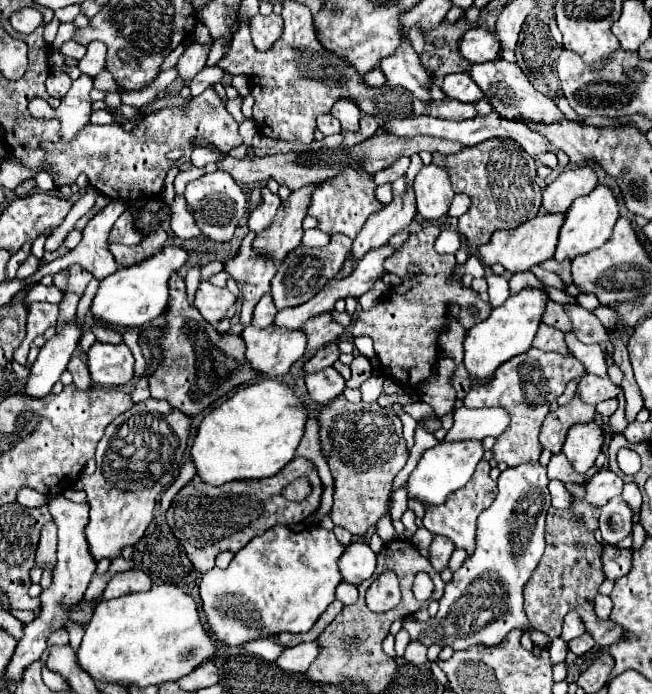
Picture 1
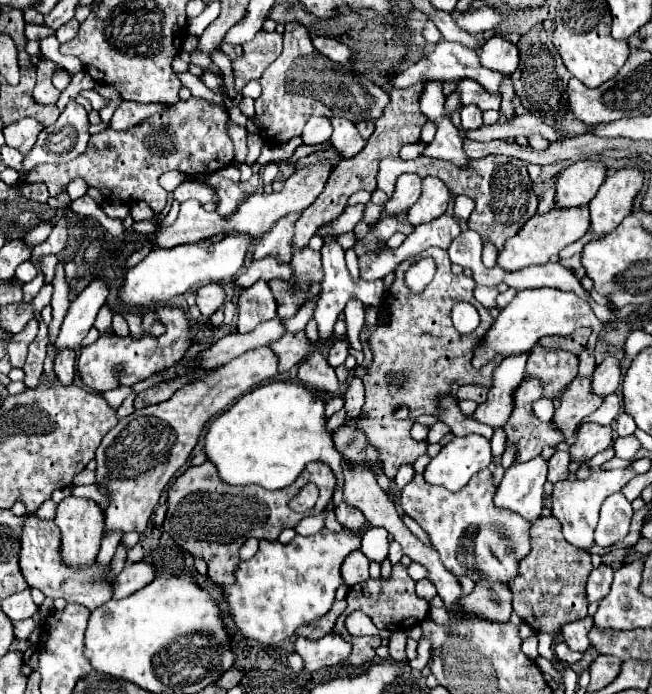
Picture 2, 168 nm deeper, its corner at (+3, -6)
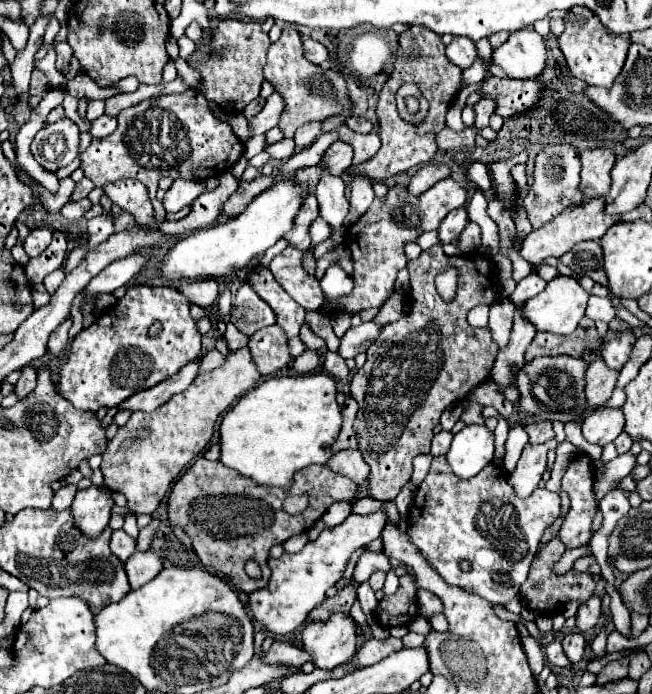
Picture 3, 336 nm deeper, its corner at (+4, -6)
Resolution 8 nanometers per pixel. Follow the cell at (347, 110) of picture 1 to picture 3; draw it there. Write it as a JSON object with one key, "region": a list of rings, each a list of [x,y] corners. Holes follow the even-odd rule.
{"region":[[[341,125],[339,129],[339,135],[343,141],[351,143],[353,149],[355,149],[355,157],[353,157],[353,165],[359,165],[359,163],[365,163],[369,161],[381,147],[381,141],[379,141],[379,135],[375,131],[367,133],[367,135],[361,135],[361,133],[355,133],[351,131],[349,127]]]}

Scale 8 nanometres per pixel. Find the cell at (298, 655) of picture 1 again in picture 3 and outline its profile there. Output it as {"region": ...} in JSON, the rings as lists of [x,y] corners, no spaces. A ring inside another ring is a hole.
{"region":[[[333,613],[327,621],[309,621],[301,633],[303,649],[315,657],[319,669],[335,669],[357,651],[357,623],[349,613]]]}

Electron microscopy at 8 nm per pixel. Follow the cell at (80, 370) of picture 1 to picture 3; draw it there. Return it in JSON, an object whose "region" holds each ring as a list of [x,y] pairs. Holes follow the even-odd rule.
{"region":[[[67,319],[65,323],[61,323],[57,327],[57,331],[53,331],[53,335],[49,335],[49,343],[47,343],[49,353],[53,353],[57,357],[63,357],[65,355],[65,347],[69,345],[69,339],[67,339],[69,327],[71,327],[71,319]]]}

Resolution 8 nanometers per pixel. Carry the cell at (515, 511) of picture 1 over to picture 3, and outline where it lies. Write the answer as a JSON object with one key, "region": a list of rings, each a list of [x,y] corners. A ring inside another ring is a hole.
{"region":[[[555,439],[544,444],[532,445],[527,443],[525,445],[521,459],[517,463],[517,469],[509,475],[509,481],[513,483],[519,497],[527,497],[537,489],[541,475],[547,467],[547,452],[550,448],[557,446],[558,443]]]}

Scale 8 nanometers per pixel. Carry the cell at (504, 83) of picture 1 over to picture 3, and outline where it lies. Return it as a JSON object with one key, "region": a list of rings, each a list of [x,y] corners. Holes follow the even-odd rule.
{"region":[[[455,37],[449,45],[447,45],[447,57],[457,63],[461,69],[471,67],[473,59],[477,57],[477,49],[475,43],[467,37]]]}

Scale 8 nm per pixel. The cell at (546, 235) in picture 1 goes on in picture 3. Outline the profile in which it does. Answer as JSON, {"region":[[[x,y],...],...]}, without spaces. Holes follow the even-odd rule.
{"region":[[[597,197],[597,199],[591,199],[583,205],[573,205],[573,207],[567,207],[561,215],[557,215],[553,221],[549,221],[545,227],[541,229],[535,229],[525,241],[523,241],[523,247],[519,251],[521,257],[525,257],[531,265],[537,265],[541,259],[547,259],[547,257],[561,257],[565,255],[573,245],[581,243],[581,241],[599,241],[605,231],[619,223],[621,221],[621,215],[607,215],[605,213],[605,197]]]}

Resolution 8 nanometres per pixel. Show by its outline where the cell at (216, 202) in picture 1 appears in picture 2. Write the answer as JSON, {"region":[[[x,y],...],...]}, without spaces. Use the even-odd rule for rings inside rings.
{"region":[[[184,181],[182,185],[178,185],[174,189],[174,199],[178,203],[184,203],[186,199],[196,199],[196,201],[200,201],[200,205],[206,205],[206,203],[216,205],[218,193],[206,181]]]}

